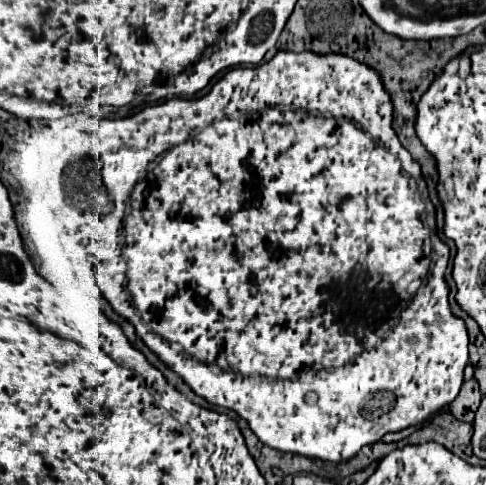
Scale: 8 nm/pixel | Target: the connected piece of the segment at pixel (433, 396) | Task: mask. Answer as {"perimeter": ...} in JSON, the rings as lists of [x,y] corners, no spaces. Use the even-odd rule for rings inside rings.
{"perimeter":[[[280,50],[270,62],[260,64],[258,68],[234,68],[226,72],[210,88],[210,92],[200,98],[172,98],[162,104],[146,106],[128,118],[98,120],[98,124],[94,124],[94,140],[90,140],[94,148],[86,148],[86,152],[98,160],[98,180],[102,180],[106,196],[110,196],[110,208],[92,214],[92,220],[98,232],[98,242],[118,242],[118,224],[122,224],[118,248],[124,268],[124,284],[122,280],[112,280],[112,268],[104,270],[104,276],[96,276],[96,284],[110,304],[122,306],[122,310],[114,312],[134,324],[142,342],[156,352],[172,372],[176,372],[198,396],[206,398],[210,404],[234,410],[248,422],[256,438],[274,450],[294,452],[326,462],[346,462],[364,446],[382,440],[384,434],[422,424],[436,410],[448,406],[460,392],[464,368],[469,363],[469,339],[464,320],[452,314],[448,302],[450,288],[445,273],[450,250],[438,236],[435,207],[430,201],[420,164],[412,160],[396,136],[388,136],[388,128],[392,128],[392,114],[394,106],[390,94],[382,84],[380,72],[372,66],[358,62],[348,54],[316,54],[310,50],[296,54]],[[208,120],[212,122],[202,128],[202,124]],[[170,144],[176,146],[134,186],[134,180],[138,180],[138,176],[142,176],[142,172],[146,172],[146,168],[150,168],[150,164],[154,164],[154,160],[158,160],[158,156],[162,156]],[[424,278],[424,292],[418,292]],[[168,348],[176,348],[180,352],[172,356]],[[308,392],[318,396],[316,402],[310,404],[306,400]]]}

